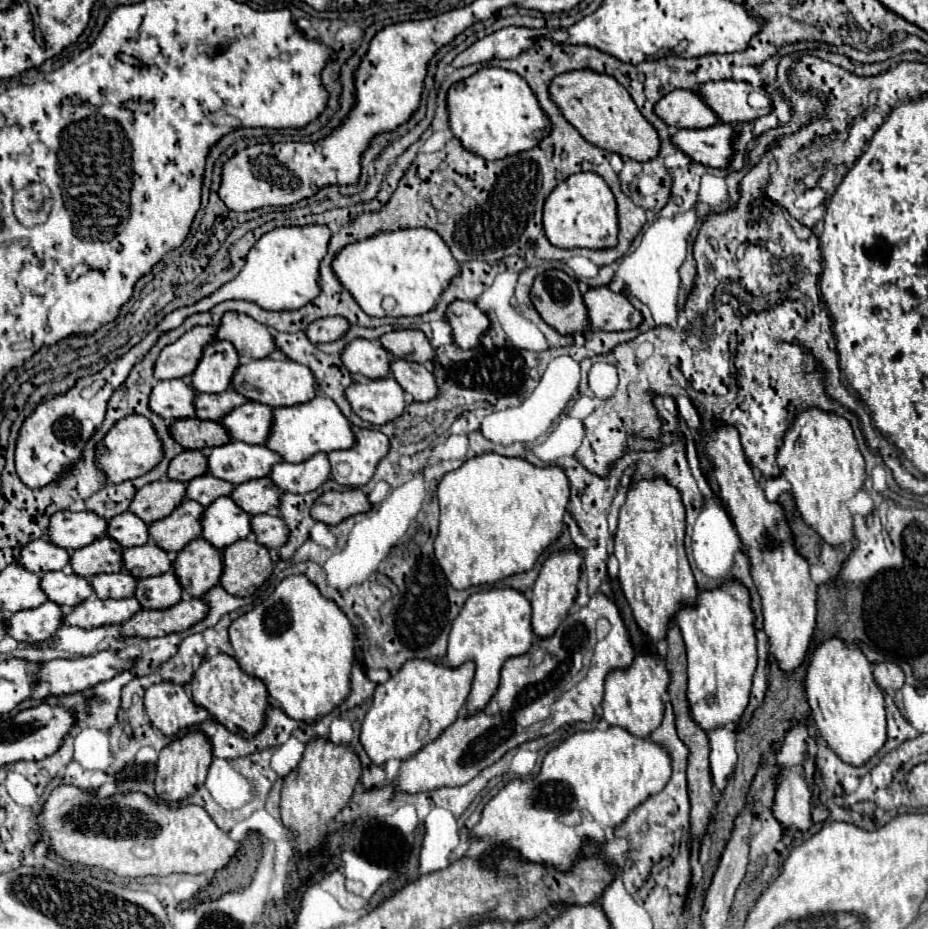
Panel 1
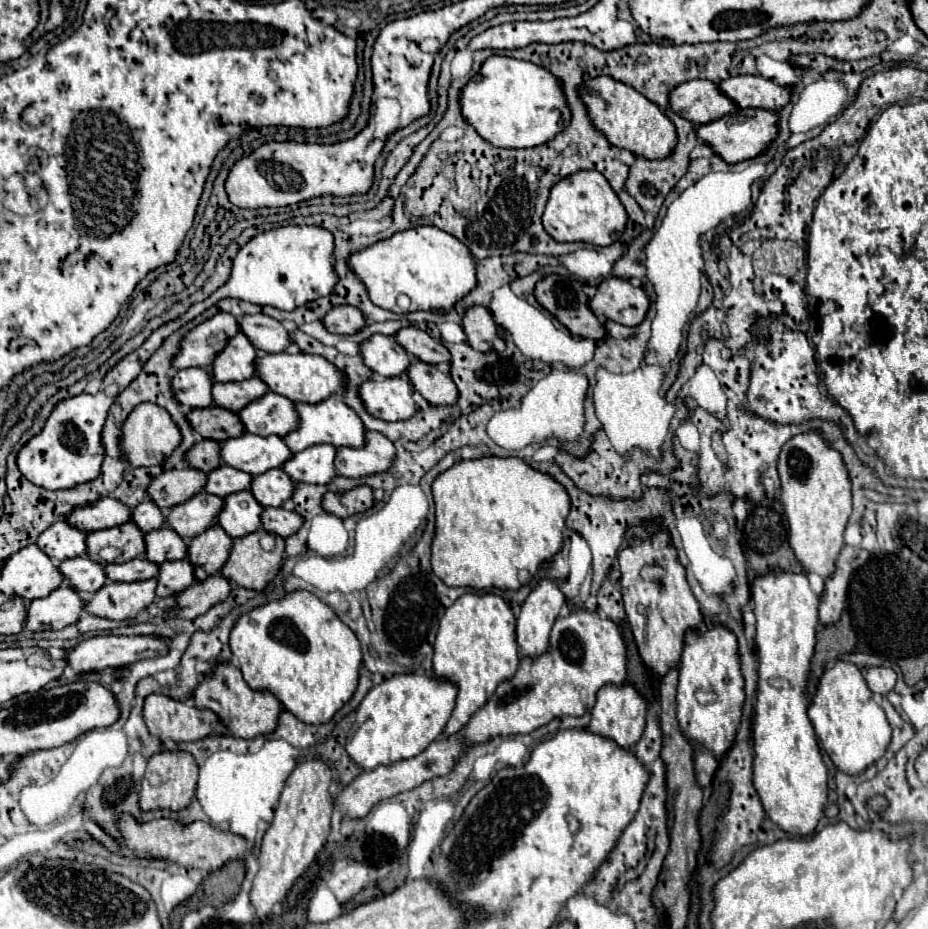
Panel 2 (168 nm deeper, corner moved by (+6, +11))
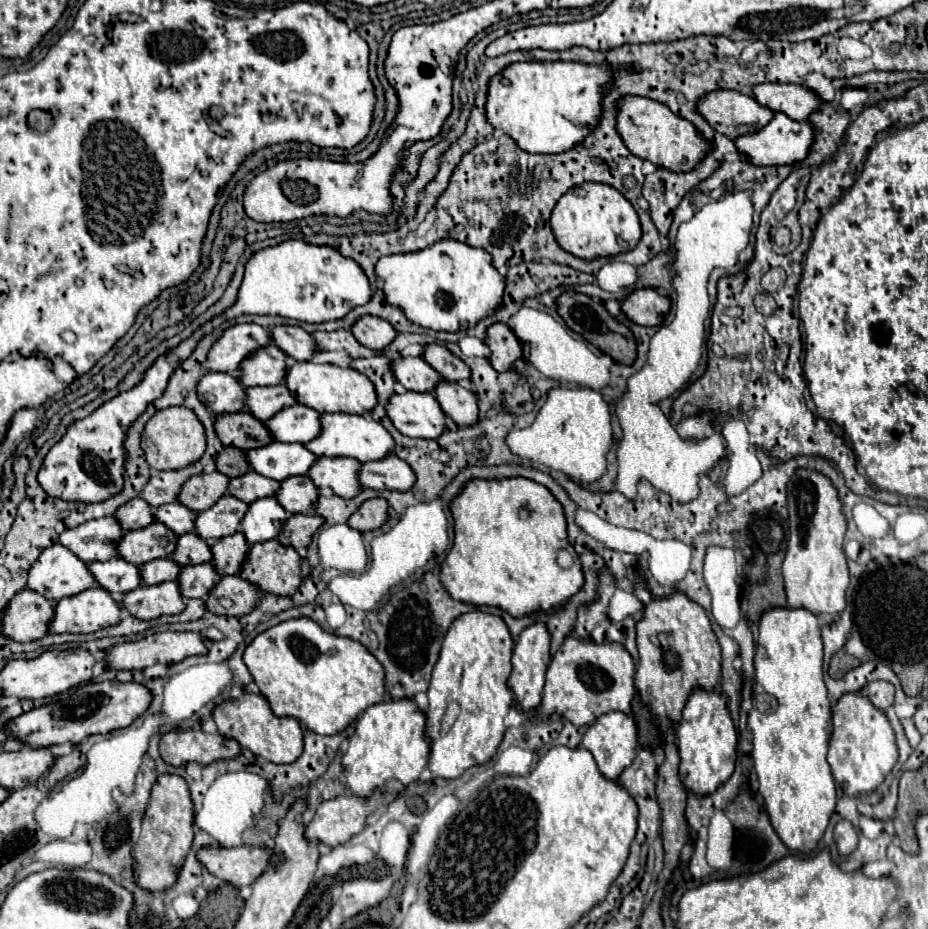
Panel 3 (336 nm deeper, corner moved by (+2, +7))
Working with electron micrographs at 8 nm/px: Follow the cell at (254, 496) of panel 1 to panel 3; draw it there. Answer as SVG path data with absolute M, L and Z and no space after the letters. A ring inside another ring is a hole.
M290 476L288 480L280 482L280 490L274 494L274 498L286 512L298 514L312 508L318 498L318 488L312 484L312 480L308 480L308 476Z

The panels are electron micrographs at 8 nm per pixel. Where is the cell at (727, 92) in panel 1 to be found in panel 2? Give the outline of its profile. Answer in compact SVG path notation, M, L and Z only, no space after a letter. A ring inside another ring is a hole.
M732 76L720 84L720 90L740 108L780 110L790 102L790 90L764 76Z

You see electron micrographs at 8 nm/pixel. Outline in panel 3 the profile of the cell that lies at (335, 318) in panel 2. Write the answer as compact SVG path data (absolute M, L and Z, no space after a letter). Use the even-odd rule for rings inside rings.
M362 316L358 322L352 324L350 332L360 344L376 352L384 350L396 336L394 328L386 320L380 320L376 316Z

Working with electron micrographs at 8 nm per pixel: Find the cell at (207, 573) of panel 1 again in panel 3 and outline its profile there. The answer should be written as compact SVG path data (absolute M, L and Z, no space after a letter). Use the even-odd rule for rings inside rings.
M236 532L232 536L226 536L226 538L216 540L216 544L212 546L214 570L220 576L238 574L240 572L240 566L244 562L246 552L248 552L248 542L244 540L244 534L242 532Z

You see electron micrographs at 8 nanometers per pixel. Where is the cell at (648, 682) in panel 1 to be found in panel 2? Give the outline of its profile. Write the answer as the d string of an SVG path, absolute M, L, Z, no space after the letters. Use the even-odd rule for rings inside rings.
M630 684L604 686L598 692L598 700L596 700L594 708L592 708L592 720L588 724L588 730L592 734L598 734L598 736L614 740L620 748L630 748L630 746L636 744L636 740L640 740L640 736L644 732L646 712L648 712L648 704L636 692L634 686L630 686Z

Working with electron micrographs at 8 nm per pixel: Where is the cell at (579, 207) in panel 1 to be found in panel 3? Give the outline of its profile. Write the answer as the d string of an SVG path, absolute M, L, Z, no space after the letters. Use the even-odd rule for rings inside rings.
M584 182L576 188L570 188L556 202L550 224L556 242L566 252L586 260L628 252L638 244L642 236L638 214L632 204L616 188L602 182Z

